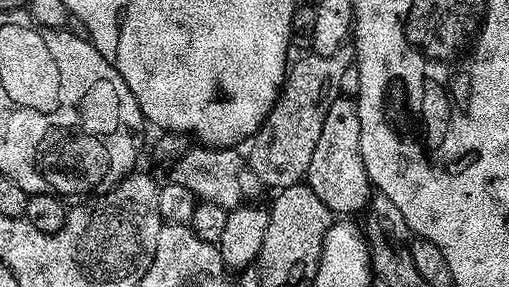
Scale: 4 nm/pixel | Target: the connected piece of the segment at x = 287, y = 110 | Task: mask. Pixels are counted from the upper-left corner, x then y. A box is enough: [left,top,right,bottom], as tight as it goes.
[247,50,350,190]

